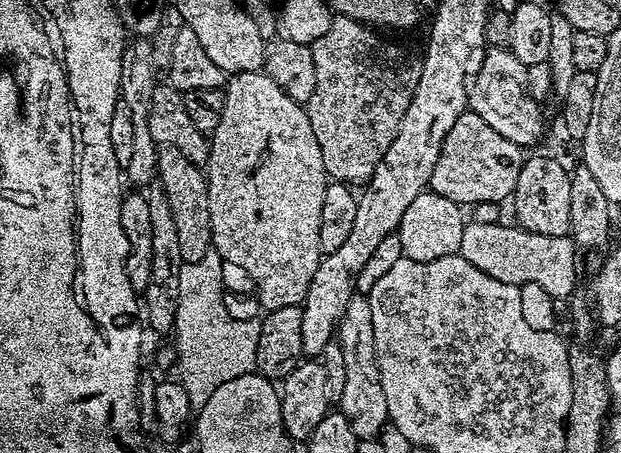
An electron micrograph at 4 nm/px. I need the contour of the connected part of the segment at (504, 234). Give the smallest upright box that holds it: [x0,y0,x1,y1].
[459,221,578,299]

